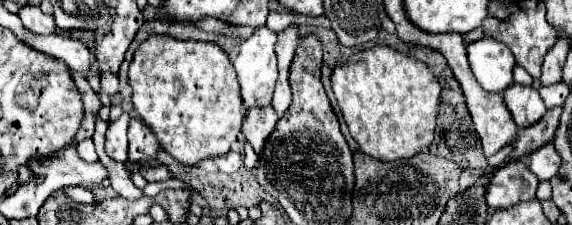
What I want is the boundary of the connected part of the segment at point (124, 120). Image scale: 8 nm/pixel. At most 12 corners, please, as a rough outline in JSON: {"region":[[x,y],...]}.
{"region":[[124,112],[106,130],[106,154],[114,162],[128,160],[130,114]]}

